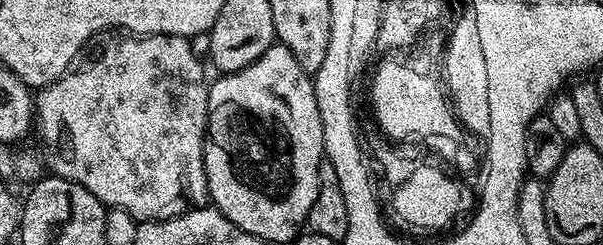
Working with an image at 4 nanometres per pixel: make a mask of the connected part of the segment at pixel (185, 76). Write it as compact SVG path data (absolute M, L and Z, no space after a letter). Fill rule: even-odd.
M137 35L134 37L119 37L108 51L103 51L99 59L92 61L88 67L72 70L61 76L56 83L42 88L34 96L37 133L43 138L42 158L45 167L52 175L60 175L74 183L80 183L93 197L97 197L108 208L120 207L128 211L135 221L154 221L160 218L159 203L171 203L182 195L188 195L192 204L203 205L208 202L207 178L203 168L203 142L207 136L207 88L208 80L203 80L203 63L201 55L194 51L192 40L182 35Z

